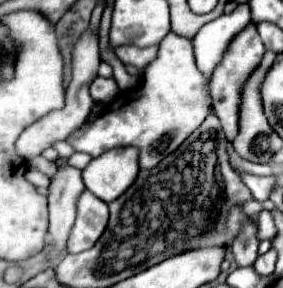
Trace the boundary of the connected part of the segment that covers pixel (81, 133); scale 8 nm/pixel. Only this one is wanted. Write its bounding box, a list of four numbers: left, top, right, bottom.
[66,31,210,168]

